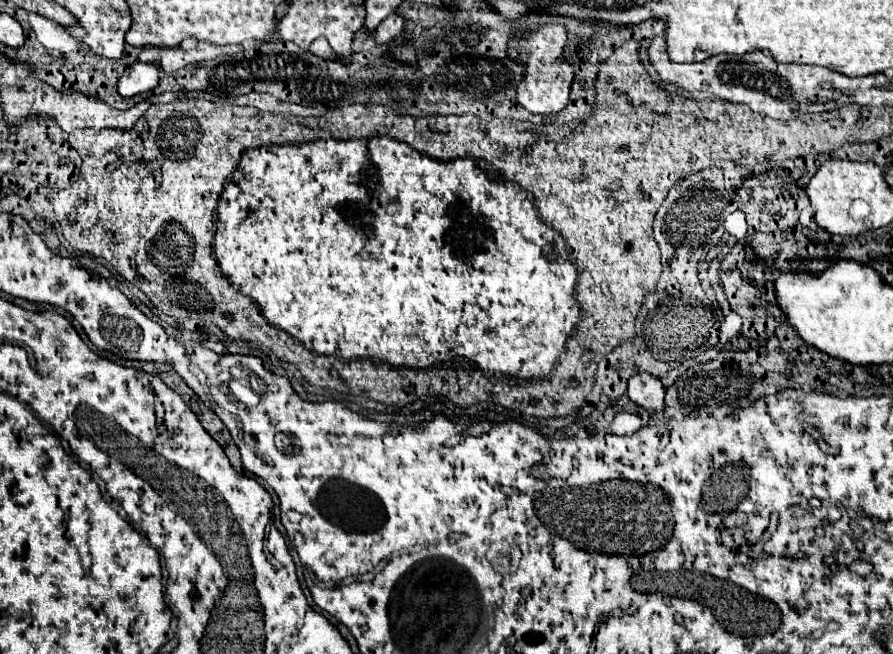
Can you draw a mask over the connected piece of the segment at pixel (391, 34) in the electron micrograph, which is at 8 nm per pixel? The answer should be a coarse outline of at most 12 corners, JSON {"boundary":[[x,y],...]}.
{"boundary":[[393,13],[375,29],[377,43],[389,43],[403,31],[403,17]]}

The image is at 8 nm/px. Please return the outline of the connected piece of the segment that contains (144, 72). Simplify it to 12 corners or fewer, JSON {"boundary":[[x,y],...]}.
{"boundary":[[135,61],[119,77],[121,97],[159,85],[159,67]]}

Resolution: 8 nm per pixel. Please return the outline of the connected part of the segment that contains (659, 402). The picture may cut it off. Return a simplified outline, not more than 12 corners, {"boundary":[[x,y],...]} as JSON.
{"boundary":[[643,371],[629,379],[627,395],[649,411],[663,409],[665,387]]}

